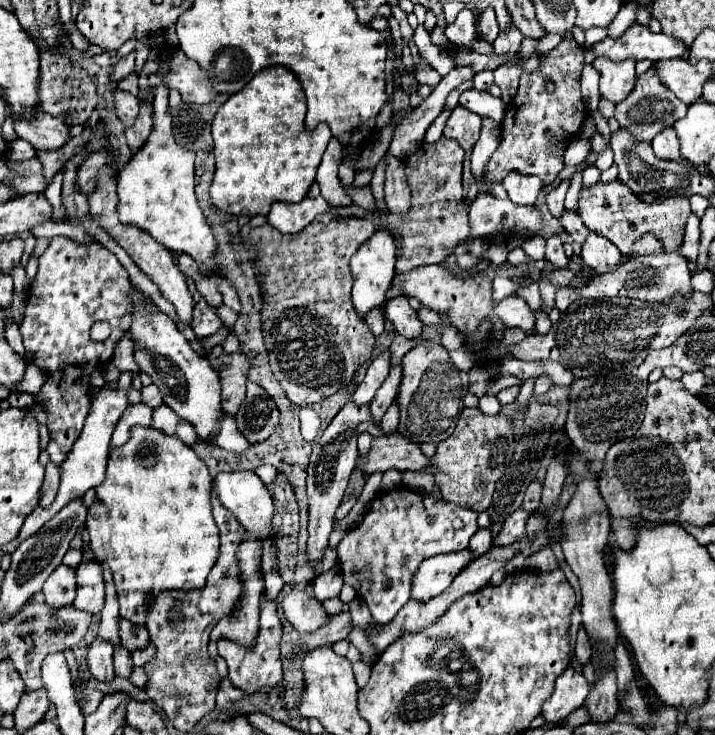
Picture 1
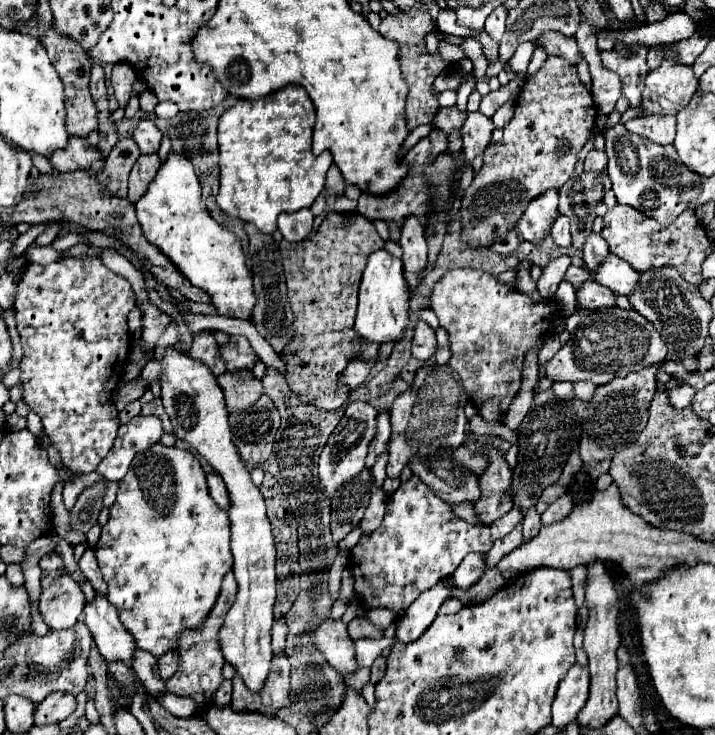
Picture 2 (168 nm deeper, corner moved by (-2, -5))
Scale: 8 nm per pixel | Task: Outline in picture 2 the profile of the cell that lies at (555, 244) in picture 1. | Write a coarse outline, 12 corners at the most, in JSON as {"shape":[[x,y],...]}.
{"shape":[[569,266],[563,280],[575,288],[593,278],[585,268]]}

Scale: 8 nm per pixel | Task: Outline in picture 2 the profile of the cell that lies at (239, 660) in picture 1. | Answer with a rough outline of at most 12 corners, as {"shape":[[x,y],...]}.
{"shape":[[273,654],[259,692],[233,676],[231,708],[273,716],[289,700],[289,660]]}

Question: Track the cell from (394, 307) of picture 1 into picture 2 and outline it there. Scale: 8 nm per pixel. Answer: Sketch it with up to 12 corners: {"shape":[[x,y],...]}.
{"shape":[[419,320],[413,328],[411,354],[431,358],[437,350],[433,328]]}

